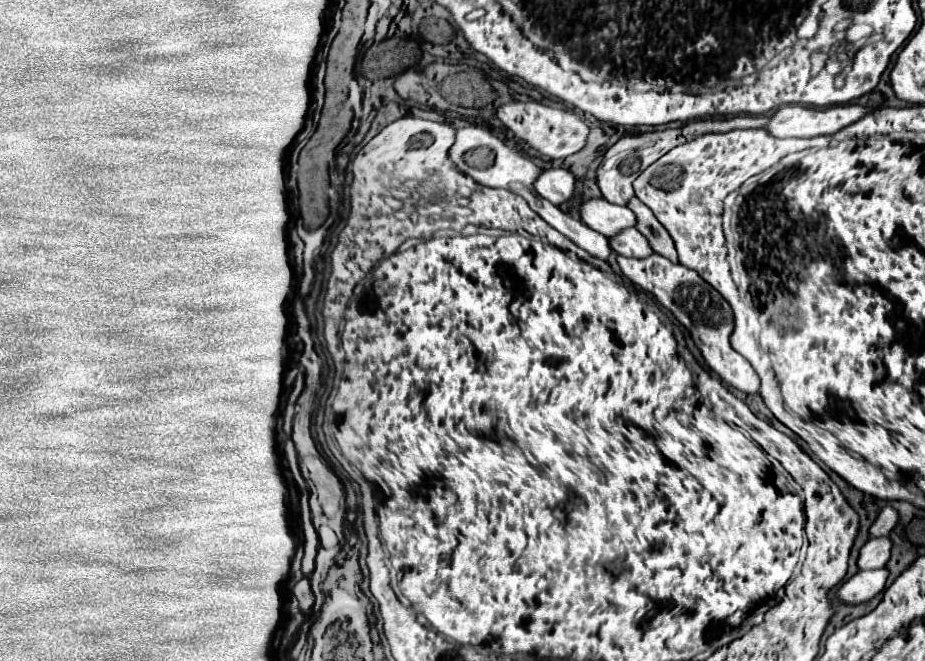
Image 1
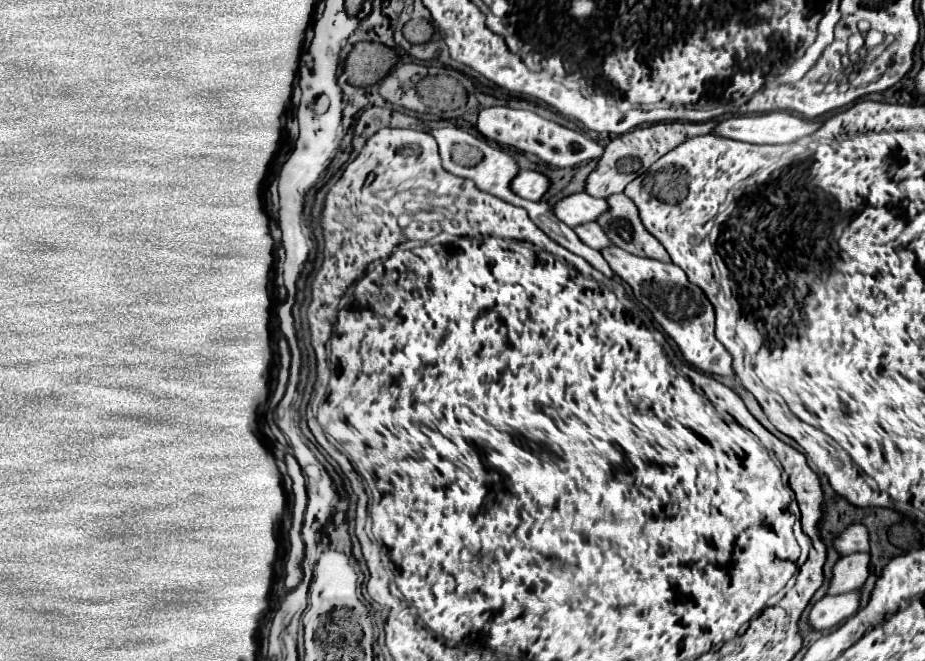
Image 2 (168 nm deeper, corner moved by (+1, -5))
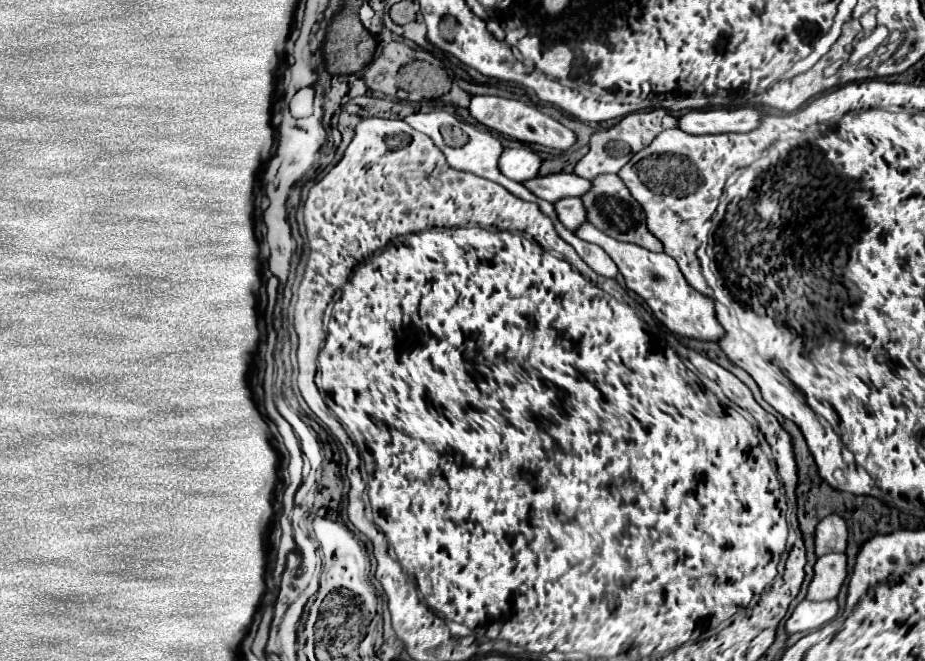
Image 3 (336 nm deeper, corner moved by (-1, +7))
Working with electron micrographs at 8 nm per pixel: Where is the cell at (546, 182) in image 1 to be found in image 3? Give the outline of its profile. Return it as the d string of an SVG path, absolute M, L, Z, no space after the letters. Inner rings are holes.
M505 148L499 160L499 168L507 178L515 182L525 182L539 176L541 158L529 148Z

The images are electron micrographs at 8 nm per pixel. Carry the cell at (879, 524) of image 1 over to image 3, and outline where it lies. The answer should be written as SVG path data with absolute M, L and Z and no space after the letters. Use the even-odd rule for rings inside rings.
M831 514L817 524L815 530L815 546L817 556L829 552L845 552L849 540L849 526L839 514Z

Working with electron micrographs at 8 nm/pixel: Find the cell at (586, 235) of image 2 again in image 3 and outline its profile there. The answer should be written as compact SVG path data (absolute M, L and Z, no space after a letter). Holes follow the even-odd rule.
M567 198L567 200L559 200L559 204L555 204L555 210L559 214L559 220L571 230L575 232L581 224L585 224L587 220L587 212L583 208L581 200L575 198Z

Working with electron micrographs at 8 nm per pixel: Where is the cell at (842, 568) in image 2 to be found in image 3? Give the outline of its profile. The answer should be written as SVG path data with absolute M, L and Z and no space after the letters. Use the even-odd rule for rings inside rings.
M825 554L815 564L815 578L809 586L809 600L831 600L839 594L847 578L847 556L845 554Z

